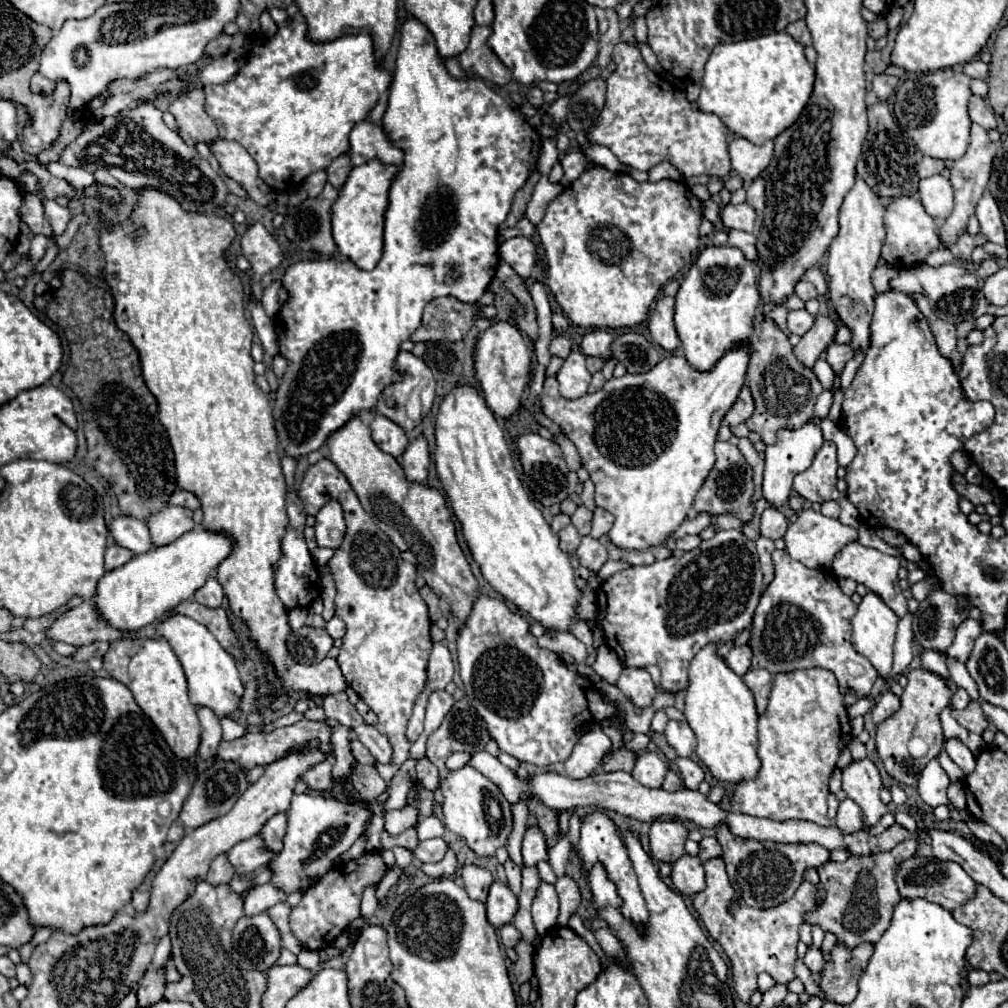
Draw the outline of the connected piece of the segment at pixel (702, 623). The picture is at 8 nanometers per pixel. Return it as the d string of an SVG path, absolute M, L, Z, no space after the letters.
M728 529L718 531L712 539L702 541L700 547L678 559L670 557L648 567L632 567L610 575L596 593L596 619L604 633L606 645L616 651L624 667L658 665L662 673L660 691L676 693L688 687L690 661L702 647L708 643L732 643L744 629L750 627L762 591L762 565L756 553L756 543L750 541L742 529Z

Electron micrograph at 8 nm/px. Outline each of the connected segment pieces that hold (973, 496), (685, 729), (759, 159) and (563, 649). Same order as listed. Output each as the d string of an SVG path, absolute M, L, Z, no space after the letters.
M954 473L952 483L954 483L954 489L956 489L962 497L966 497L972 505L986 505L986 503L992 501L992 493L990 493L990 491L978 487L978 485L970 485L960 473Z
M674 719L668 721L664 735L680 757L690 757L694 753L696 735L686 721L674 721Z
M736 137L730 143L732 169L746 183L756 179L768 167L772 153L774 153L774 141L766 141L764 145L754 145L744 137Z
M556 633L554 637L548 637L548 635L542 635L538 637L538 645L542 649L548 649L548 651L554 651L554 653L568 653L572 655L578 663L586 659L586 647L582 641L578 641L574 635L570 633Z

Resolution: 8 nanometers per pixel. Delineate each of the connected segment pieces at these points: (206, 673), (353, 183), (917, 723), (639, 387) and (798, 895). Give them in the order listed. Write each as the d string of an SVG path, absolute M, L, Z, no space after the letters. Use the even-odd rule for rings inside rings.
M168 615L168 617L162 617L158 619L158 633L168 639L168 643L172 645L174 653L178 655L182 667L184 667L184 673L186 673L186 679L188 679L188 689L190 689L190 701L200 707L210 707L216 717L226 717L230 715L242 693L244 693L244 687L240 683L240 675L238 675L238 669L236 669L236 663L232 659L230 653L224 651L224 647L218 643L218 639L198 621L194 621L192 617L188 615Z
M380 161L352 167L338 199L332 205L332 237L338 253L350 259L362 271L372 271L382 257L384 211L388 205L388 189L396 171L398 167L386 167Z
M916 669L908 673L908 685L904 687L902 693L902 705L900 709L886 721L876 725L876 749L878 757L884 763L886 773L896 779L902 787L916 787L918 777L926 763L934 759L940 749L944 747L944 737L942 737L942 727L940 727L940 711L950 703L952 691L946 687L944 679L936 677L930 671ZM912 737L920 737L926 743L926 753L920 757L914 757L908 749L908 743Z
M748 347L728 351L712 371L700 373L690 367L684 355L664 357L654 369L642 375L624 375L610 379L596 393L586 393L578 399L564 399L558 391L558 381L548 377L542 391L542 411L556 421L568 439L578 447L582 465L588 469L596 485L596 505L614 515L614 525L608 533L610 541L622 551L644 551L662 545L686 519L688 509L710 469L714 467L716 433L726 411L734 405L744 373L750 361Z
M720 857L704 863L706 871L706 887L696 893L692 899L694 909L698 911L700 921L712 939L716 939L730 959L730 971L734 979L734 989L742 1003L750 1001L750 995L758 989L756 977L760 973L768 973L776 983L790 983L796 979L794 963L796 963L796 943L798 943L798 927L804 923L804 915L808 911L818 909L818 899L824 899L826 891L818 883L802 883L798 891L778 907L770 909L754 909L742 903L742 897L736 895L728 881L728 873L724 861Z

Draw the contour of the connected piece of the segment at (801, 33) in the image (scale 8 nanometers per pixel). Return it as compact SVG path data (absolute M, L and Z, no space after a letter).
M800 19L800 21L794 21L794 23L790 23L788 27L786 27L786 31L802 45L802 47L808 47L808 45L812 45L812 37L810 37L810 31L808 31L808 27L806 27L806 21L804 19Z

